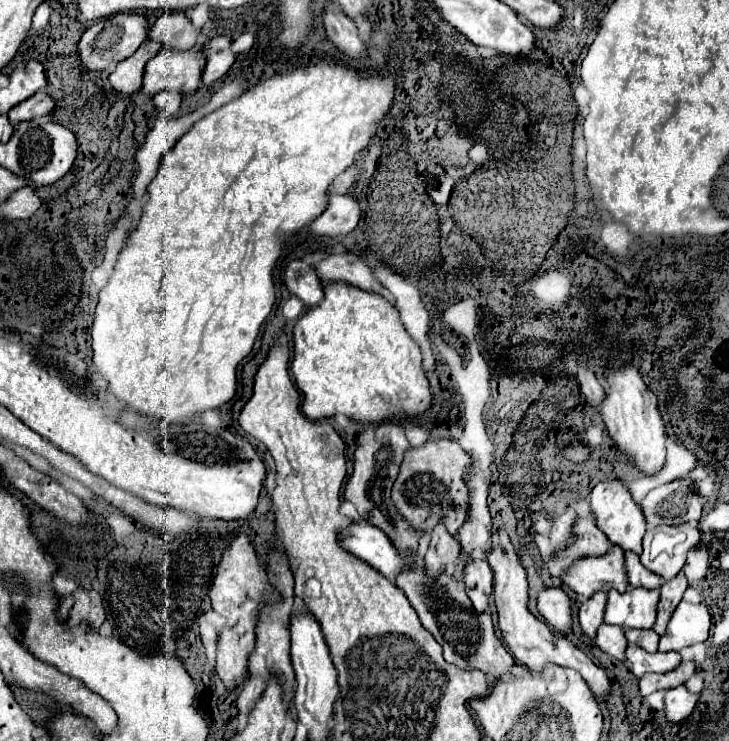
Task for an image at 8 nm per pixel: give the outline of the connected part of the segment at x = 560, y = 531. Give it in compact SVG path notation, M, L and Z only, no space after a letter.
M568 507L562 515L556 515L552 519L552 529L548 535L534 535L534 541L542 553L542 559L550 559L554 551L562 549L572 539L572 523L576 519L576 511Z

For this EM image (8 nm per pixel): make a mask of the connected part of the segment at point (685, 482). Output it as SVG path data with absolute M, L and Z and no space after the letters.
M676 479L652 489L640 503L648 525L680 525L698 521L702 515L702 499L692 479Z

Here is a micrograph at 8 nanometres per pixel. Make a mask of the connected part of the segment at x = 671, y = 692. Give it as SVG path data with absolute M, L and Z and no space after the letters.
M684 685L674 687L674 689L666 689L664 691L664 713L666 713L666 719L672 721L672 723L680 723L682 719L686 719L694 711L698 697L700 695L690 693Z

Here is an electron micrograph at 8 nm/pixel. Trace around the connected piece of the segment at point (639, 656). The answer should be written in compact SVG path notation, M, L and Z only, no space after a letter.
M628 645L626 649L626 661L628 661L628 669L636 675L642 677L644 673L668 673L674 667L678 667L680 663L680 655L678 653L648 653L642 647L636 645Z

